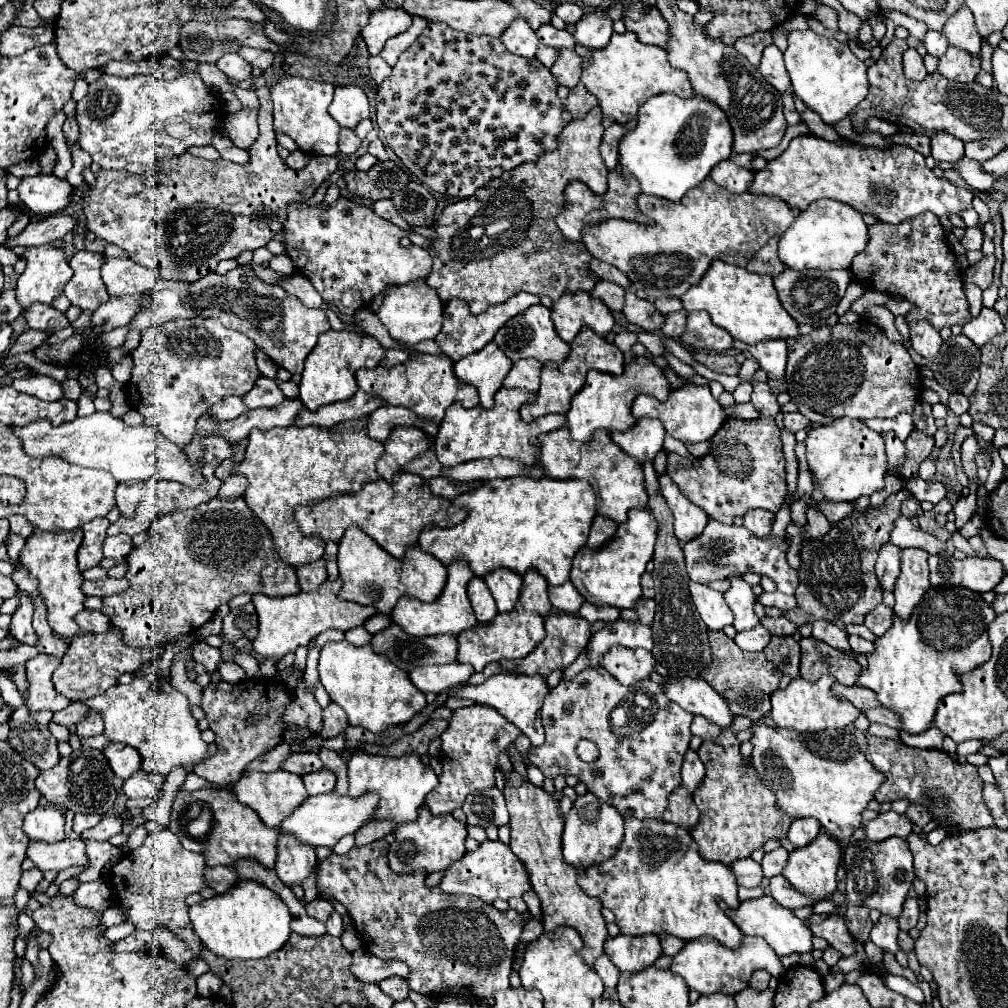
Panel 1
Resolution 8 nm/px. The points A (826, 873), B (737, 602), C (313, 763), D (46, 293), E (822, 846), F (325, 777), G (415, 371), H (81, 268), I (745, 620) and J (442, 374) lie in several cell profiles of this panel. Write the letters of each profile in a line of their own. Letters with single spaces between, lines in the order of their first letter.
A E
B I
C
D
F
G J
H

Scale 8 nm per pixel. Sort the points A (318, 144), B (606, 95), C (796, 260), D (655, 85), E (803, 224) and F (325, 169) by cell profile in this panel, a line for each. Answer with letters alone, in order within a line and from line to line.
A
B D
C E
F

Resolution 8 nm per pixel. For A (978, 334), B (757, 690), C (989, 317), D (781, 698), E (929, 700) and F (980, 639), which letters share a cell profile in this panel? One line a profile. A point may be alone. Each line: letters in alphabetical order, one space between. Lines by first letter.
A C
B
D
E F

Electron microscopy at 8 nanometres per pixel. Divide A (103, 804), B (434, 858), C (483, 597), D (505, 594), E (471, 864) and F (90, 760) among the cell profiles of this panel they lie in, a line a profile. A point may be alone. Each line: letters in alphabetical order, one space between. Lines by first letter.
A F
B
C
D
E

